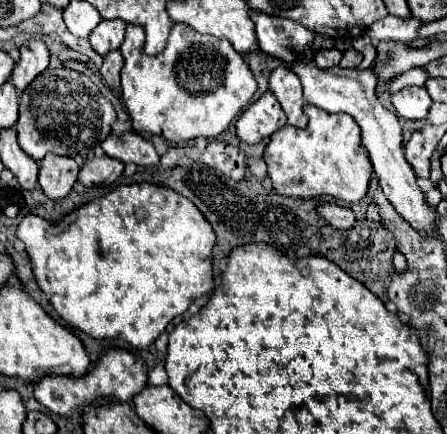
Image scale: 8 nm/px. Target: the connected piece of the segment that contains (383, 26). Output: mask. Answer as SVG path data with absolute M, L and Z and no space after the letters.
M386 16L384 20L372 24L366 34L374 40L400 40L400 42L412 42L418 40L416 30L422 26L422 22L418 22L414 16L408 18L400 18L400 16Z

